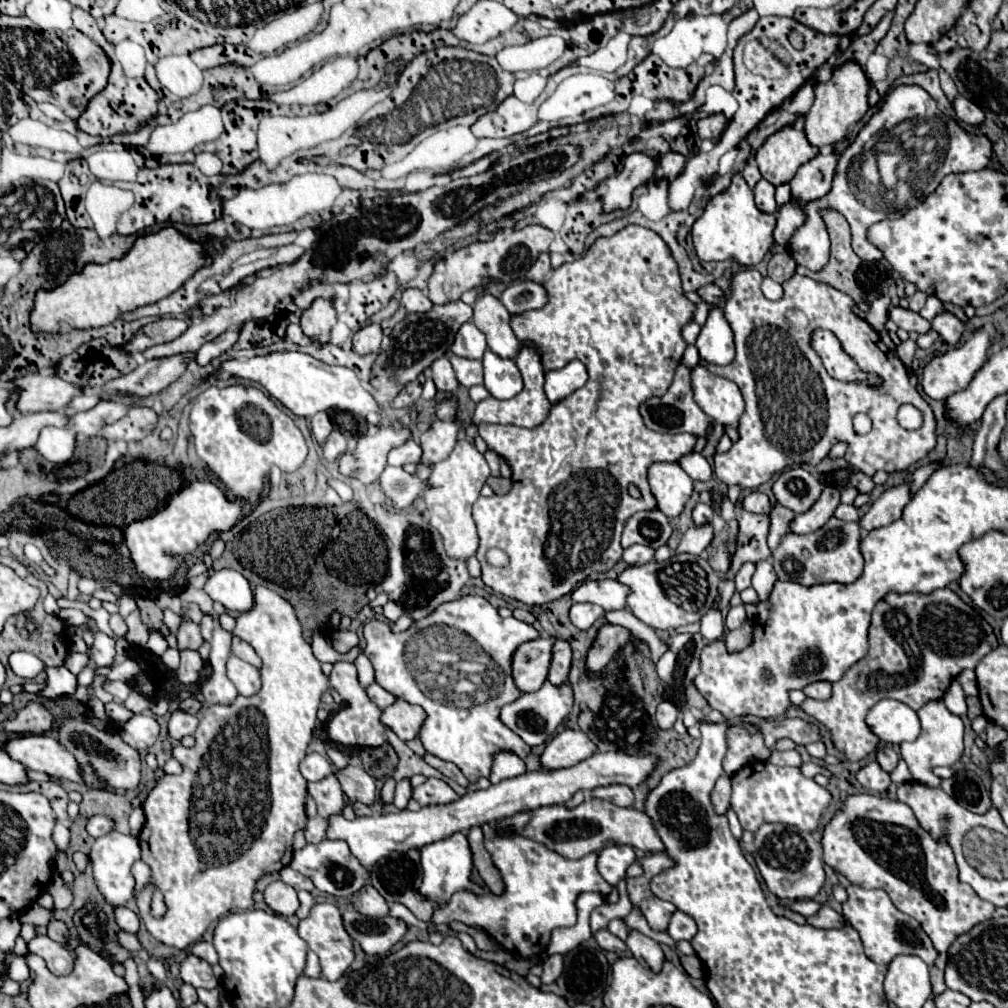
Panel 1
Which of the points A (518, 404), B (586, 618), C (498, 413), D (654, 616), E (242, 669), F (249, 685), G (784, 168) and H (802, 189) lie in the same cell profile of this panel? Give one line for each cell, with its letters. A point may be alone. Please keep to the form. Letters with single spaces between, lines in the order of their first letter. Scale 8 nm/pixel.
A C
B
D
E F
G
H

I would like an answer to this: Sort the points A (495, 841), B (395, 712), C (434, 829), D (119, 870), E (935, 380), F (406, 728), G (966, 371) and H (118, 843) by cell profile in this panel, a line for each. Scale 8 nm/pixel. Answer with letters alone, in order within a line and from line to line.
A
B F
C
D H
E G

